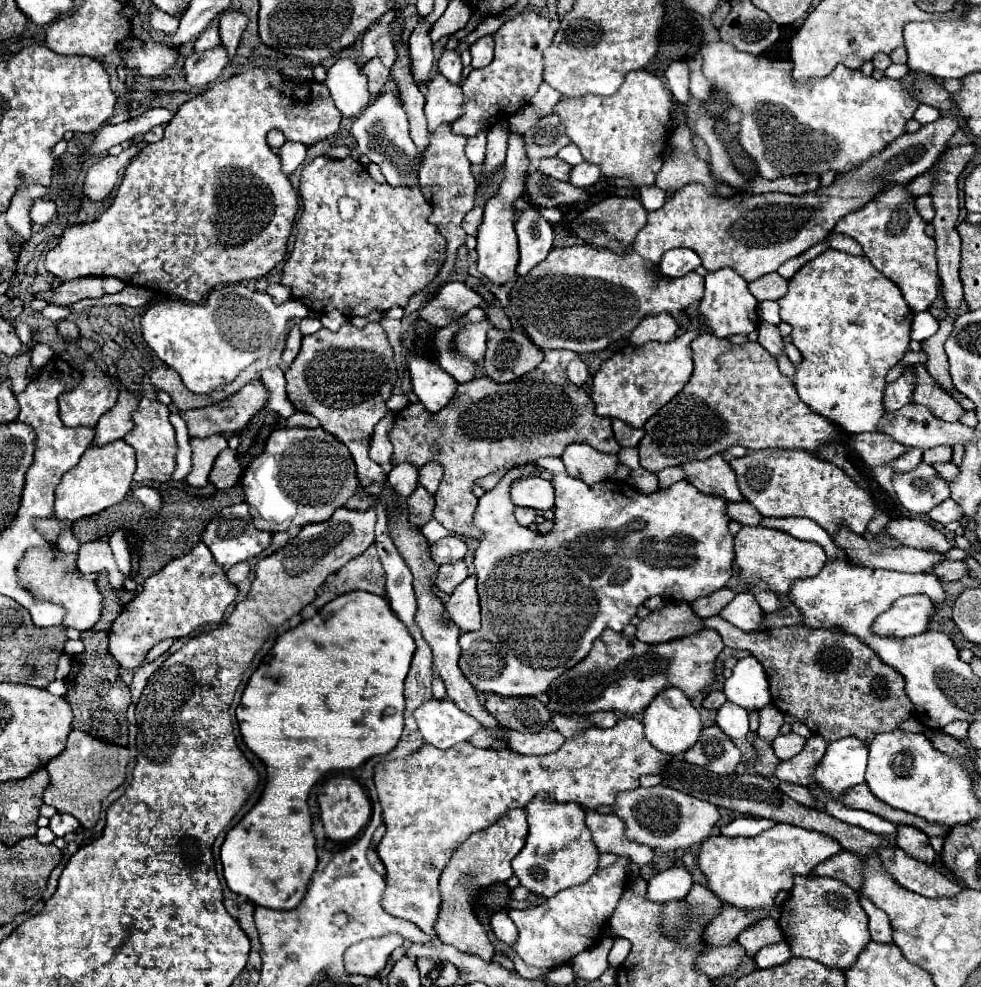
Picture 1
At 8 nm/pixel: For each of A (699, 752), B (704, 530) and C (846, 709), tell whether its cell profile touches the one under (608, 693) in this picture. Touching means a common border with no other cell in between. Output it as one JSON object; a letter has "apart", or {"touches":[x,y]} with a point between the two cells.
{"A":"apart","B":{"touches":[584,657]},"C":{"touches":[718,634]}}

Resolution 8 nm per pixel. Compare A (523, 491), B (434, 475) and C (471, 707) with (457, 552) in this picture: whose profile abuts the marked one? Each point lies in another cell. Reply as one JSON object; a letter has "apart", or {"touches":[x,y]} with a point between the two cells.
{"A":"apart","B":"apart","C":{"touches":[431,556]}}

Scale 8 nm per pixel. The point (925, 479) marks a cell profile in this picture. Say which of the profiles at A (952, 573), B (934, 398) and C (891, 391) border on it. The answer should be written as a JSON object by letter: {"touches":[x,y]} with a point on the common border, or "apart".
{"A":"apart","B":"apart","C":"apart"}

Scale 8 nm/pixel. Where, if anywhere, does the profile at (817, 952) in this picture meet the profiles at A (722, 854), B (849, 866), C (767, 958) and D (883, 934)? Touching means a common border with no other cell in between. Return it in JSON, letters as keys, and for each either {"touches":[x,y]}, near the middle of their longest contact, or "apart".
{"A":{"touches":[798,875]},"B":{"touches":[838,880]},"C":{"touches":[788,946]},"D":{"touches":[866,916]}}

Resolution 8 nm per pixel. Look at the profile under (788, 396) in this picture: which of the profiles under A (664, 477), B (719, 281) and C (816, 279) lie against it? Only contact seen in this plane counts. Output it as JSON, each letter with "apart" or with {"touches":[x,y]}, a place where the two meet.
{"A":{"touches":[668,466]},"B":{"touches":[714,334]},"C":{"touches":[826,417]}}

